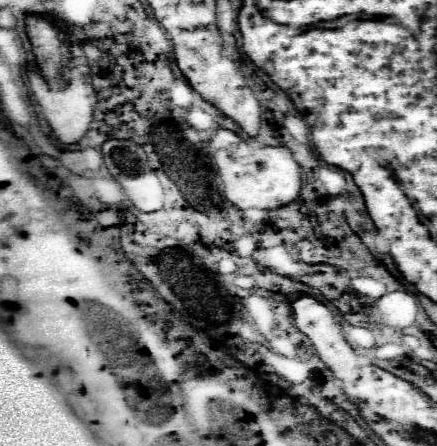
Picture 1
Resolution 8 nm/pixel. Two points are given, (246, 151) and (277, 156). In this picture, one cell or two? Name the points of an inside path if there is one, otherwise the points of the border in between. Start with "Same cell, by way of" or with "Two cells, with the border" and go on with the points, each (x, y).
Same cell, by way of (261, 153)

